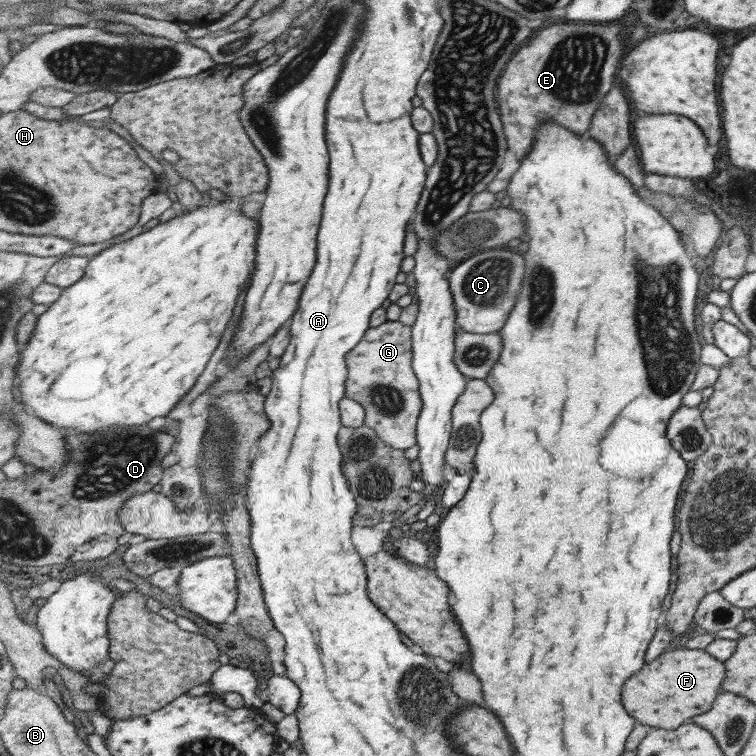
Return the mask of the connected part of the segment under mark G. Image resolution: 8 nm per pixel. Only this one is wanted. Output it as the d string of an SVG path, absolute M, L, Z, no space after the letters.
M400 320L387 321L381 326L370 328L362 341L347 353L347 368L350 370L346 382L346 397L352 398L366 407L365 425L375 430L387 445L399 450L407 450L418 445L418 422L423 412L423 399L420 382L413 367L414 339L412 326Z

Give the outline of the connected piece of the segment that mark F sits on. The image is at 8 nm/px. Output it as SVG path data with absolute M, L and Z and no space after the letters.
M673 648L627 682L623 704L627 706L627 712L644 725L673 730L691 717L709 710L711 702L717 700L717 690L725 677L725 663L707 654L706 650Z

